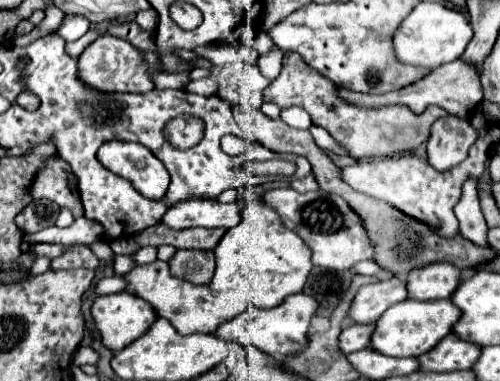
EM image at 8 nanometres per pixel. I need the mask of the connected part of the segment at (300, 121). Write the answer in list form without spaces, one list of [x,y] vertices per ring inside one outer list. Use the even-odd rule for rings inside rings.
[[[298,106],[283,109],[280,117],[286,124],[294,128],[307,130],[312,126],[310,115]]]

